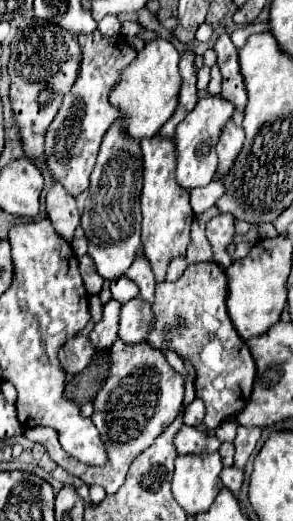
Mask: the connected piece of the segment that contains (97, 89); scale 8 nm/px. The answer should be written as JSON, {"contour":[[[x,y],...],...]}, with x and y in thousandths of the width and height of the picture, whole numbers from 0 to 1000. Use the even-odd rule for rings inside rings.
{"contour":[[[338,58],[270,65],[270,88],[283,96],[270,150],[242,177],[222,184],[154,261],[160,319],[181,342],[201,345],[256,380],[304,361],[304,338],[317,330],[345,269],[386,230],[406,226],[406,219],[392,215],[392,207],[379,207],[365,192],[372,173],[399,161],[420,127],[447,123],[447,115],[468,107],[468,100],[433,84],[427,69],[352,69]]]}

